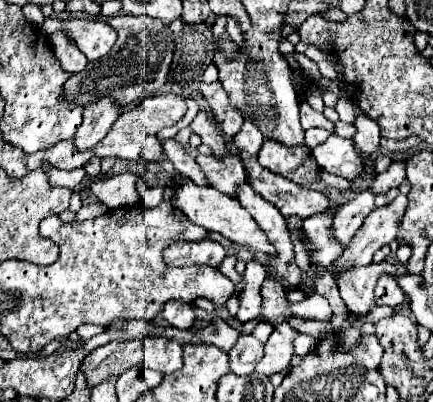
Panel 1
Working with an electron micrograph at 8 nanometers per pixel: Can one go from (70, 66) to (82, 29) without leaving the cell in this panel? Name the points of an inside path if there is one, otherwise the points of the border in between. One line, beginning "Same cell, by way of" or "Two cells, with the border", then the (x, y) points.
Two cells, with the border (49, 37), (59, 31), (66, 33), (89, 61)

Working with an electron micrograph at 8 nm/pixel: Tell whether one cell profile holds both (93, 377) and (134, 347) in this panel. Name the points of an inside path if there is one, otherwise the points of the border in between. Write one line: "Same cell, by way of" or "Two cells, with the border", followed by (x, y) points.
Same cell, by way of (115, 366)

